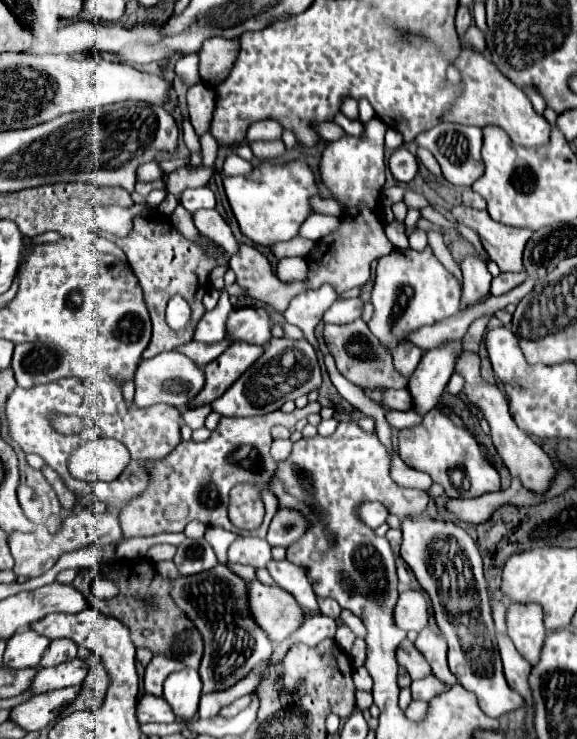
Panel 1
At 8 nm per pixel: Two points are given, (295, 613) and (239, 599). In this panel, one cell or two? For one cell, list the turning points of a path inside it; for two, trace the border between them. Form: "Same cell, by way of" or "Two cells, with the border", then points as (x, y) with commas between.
Two cells, with the border (248, 582), (250, 613), (253, 613), (253, 618), (257, 621), (257, 624), (265, 629), (265, 632), (276, 645)

